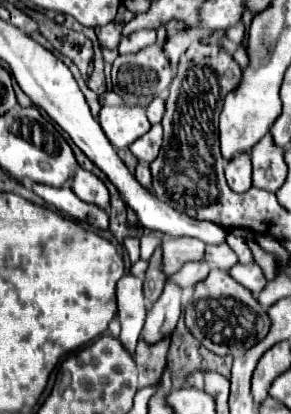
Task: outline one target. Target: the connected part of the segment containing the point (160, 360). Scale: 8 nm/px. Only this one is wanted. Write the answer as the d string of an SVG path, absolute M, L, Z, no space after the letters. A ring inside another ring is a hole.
M140 340L136 348L136 366L138 366L138 388L158 384L160 372L166 368L166 354L168 354L170 340L160 340L158 344L150 346L144 340Z

